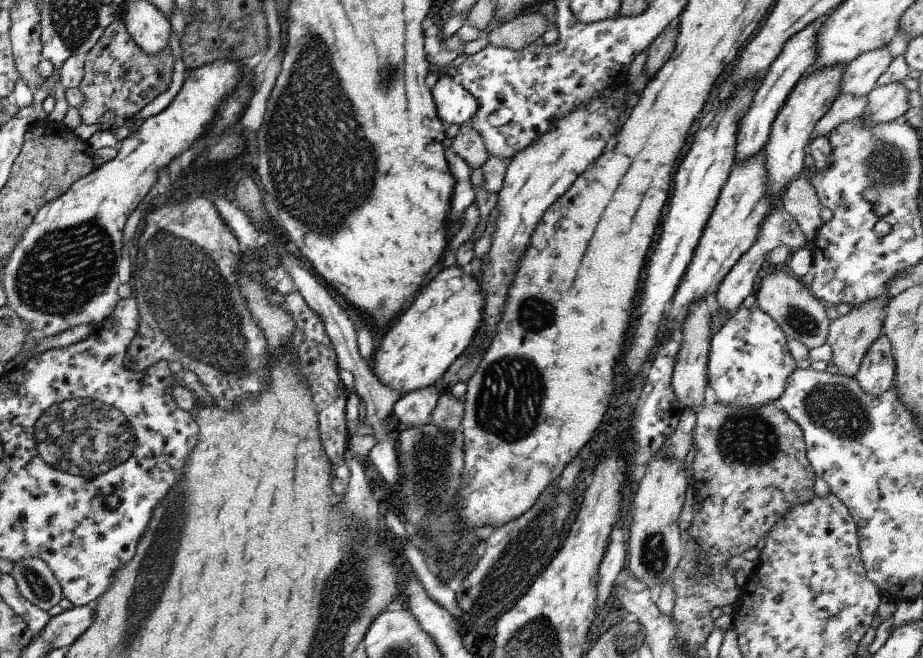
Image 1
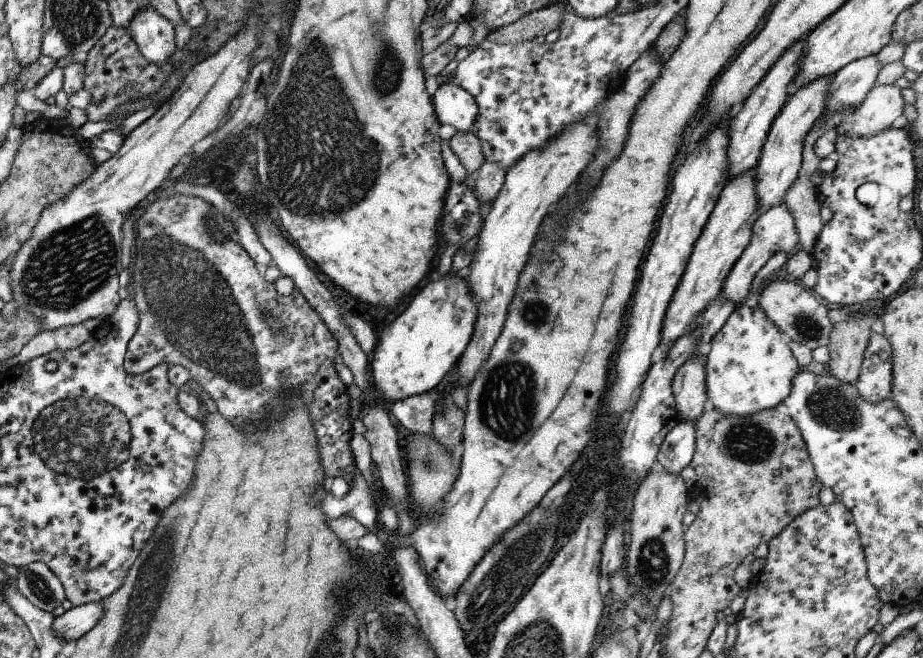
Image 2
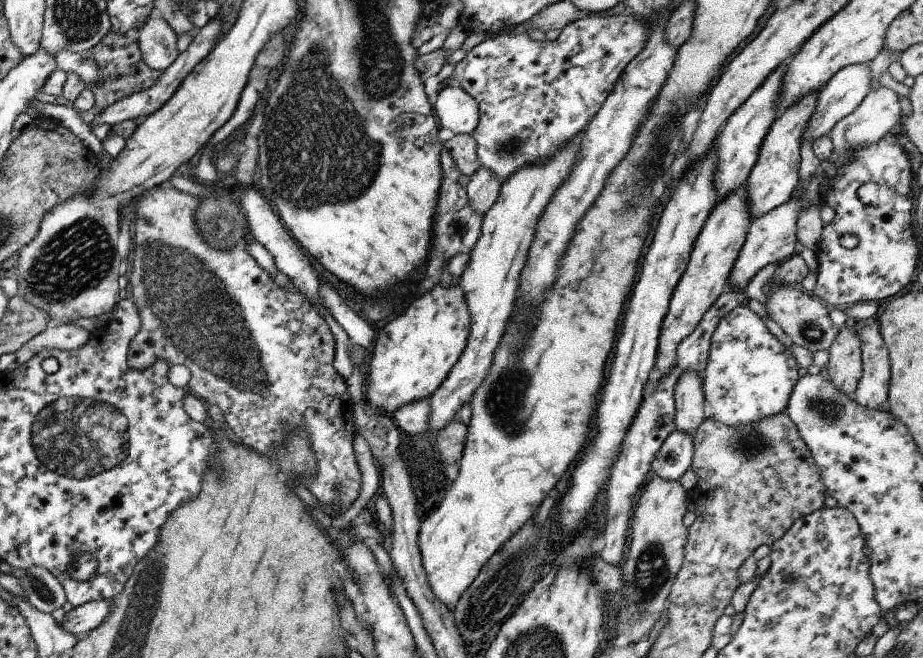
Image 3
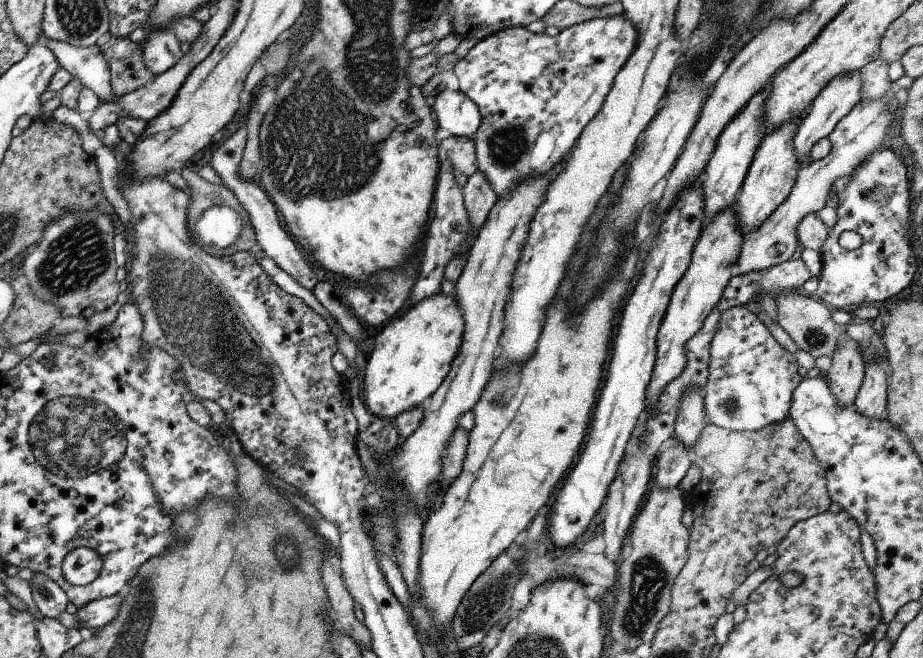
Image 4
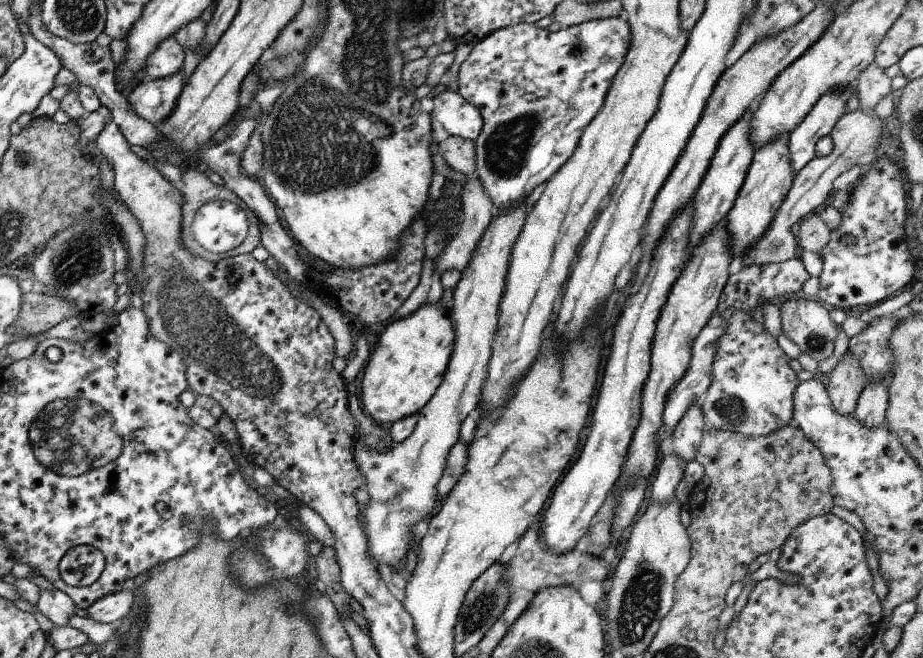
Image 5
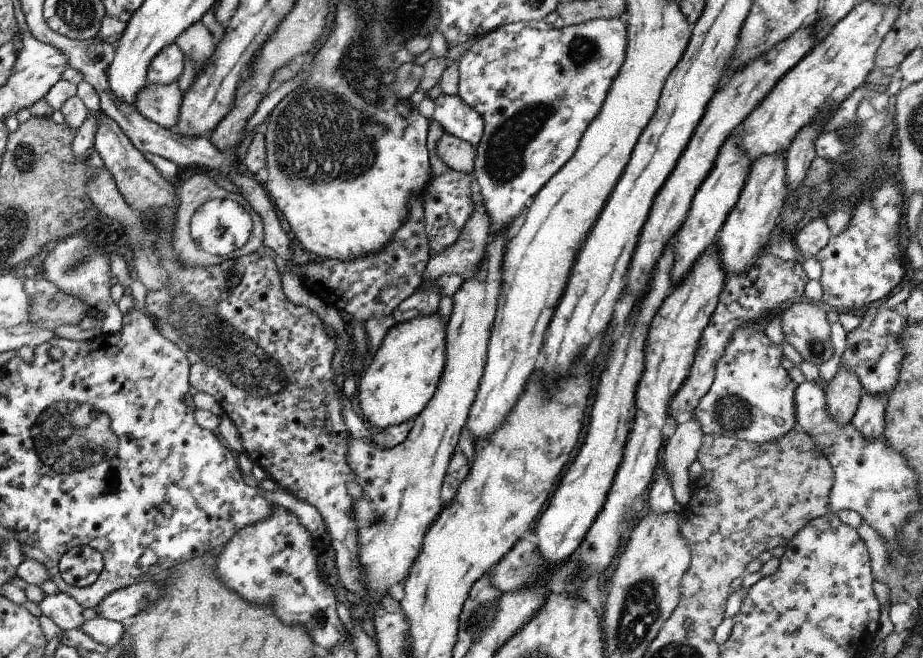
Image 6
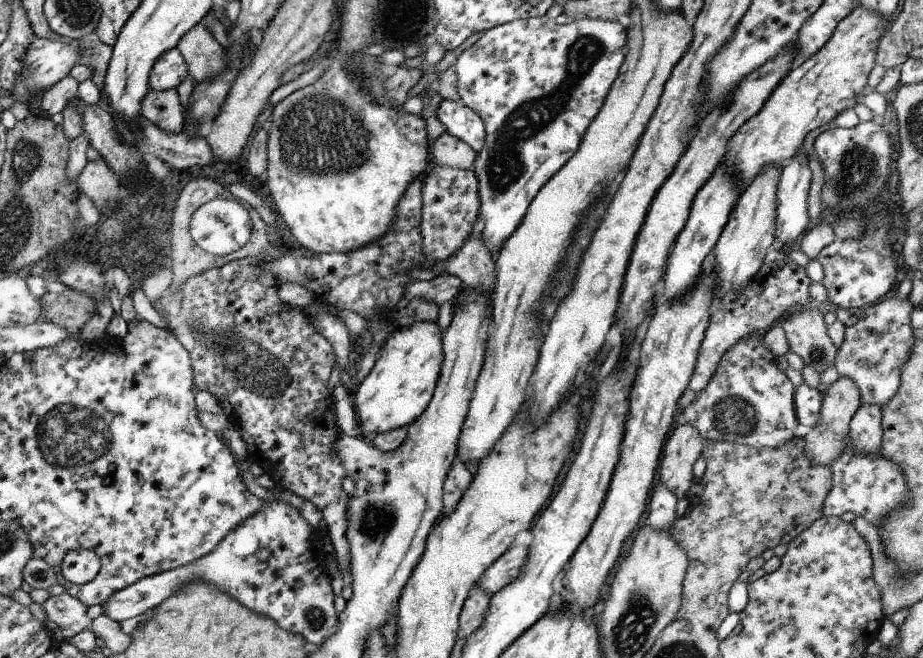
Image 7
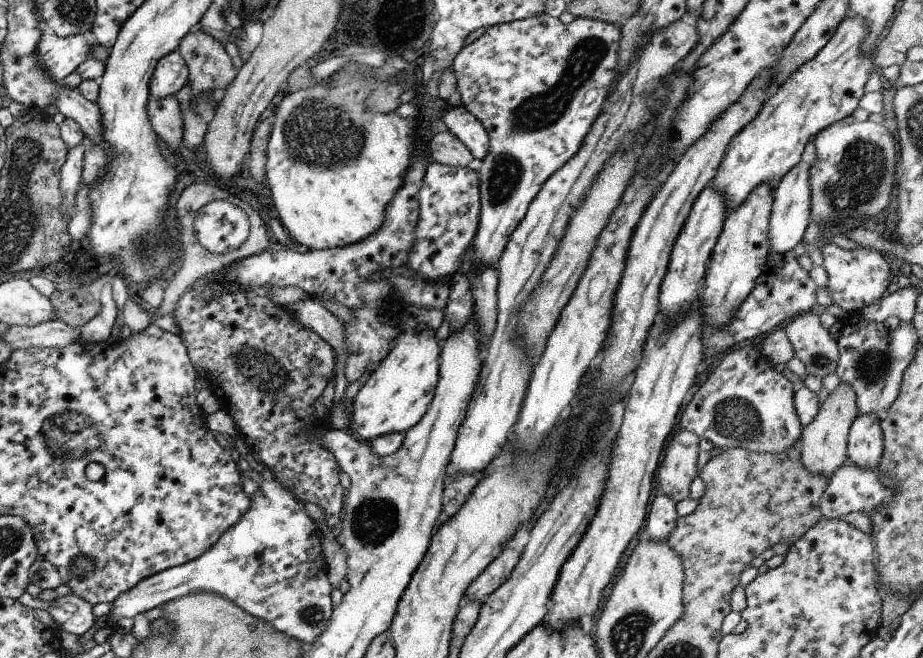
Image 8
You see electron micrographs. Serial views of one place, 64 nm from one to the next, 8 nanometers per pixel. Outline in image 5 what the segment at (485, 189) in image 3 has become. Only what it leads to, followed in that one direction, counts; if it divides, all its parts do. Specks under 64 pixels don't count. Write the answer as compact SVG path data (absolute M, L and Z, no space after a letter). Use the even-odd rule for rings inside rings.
M470 176L461 186L460 210L462 220L453 238L444 246L434 267L443 272L456 268L460 274L467 266L481 233L491 220L494 206L481 181Z

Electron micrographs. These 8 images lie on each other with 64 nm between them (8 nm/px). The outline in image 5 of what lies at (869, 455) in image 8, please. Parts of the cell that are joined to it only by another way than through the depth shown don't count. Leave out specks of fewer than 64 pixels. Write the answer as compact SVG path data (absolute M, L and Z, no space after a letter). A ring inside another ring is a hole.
M885 381L867 383L856 400L853 416L866 427L885 424L888 394Z

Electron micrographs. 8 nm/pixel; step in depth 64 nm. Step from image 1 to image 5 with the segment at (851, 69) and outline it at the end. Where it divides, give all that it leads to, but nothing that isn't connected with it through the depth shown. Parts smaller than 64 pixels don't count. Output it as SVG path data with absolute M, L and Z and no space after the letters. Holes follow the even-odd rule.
M856 86L839 89L837 91L829 91L822 94L818 101L811 107L811 110L804 119L788 134L788 151L790 158L790 166L794 170L794 174L804 165L815 157L814 146L817 140L822 136L829 135L833 125L837 119L845 112L845 102L849 100L849 96L856 92Z

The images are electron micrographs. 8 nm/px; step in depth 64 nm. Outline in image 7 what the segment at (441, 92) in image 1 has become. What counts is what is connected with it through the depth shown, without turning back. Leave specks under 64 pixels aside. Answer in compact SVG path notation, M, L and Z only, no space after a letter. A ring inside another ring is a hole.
M442 99L434 115L445 126L445 133L462 140L475 152L483 146L485 133L481 118L459 99Z

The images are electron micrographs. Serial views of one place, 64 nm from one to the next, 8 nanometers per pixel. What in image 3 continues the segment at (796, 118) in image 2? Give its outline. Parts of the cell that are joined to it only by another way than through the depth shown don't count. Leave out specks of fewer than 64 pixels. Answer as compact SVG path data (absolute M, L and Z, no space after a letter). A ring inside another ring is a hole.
M818 92L804 94L796 103L778 113L770 124L758 150L757 160L746 178L746 203L752 218L760 217L776 206L786 203L798 183L800 141L808 120L813 116Z

